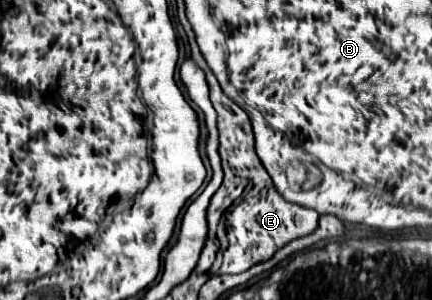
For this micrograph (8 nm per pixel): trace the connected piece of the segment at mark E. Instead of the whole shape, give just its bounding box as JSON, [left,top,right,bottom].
[192,40,318,274]

